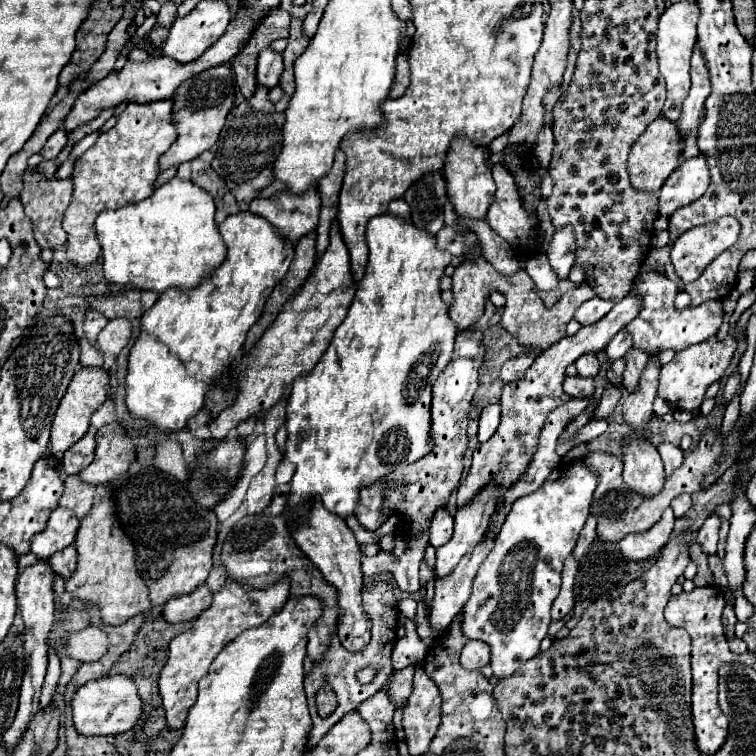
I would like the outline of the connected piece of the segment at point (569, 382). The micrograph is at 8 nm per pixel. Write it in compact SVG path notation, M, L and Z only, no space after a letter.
M568 376L564 380L564 392L572 398L588 398L594 400L594 380L582 376Z

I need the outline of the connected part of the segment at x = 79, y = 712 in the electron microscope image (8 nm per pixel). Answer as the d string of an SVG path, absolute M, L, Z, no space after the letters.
M104 676L92 682L86 682L72 700L74 726L82 736L110 736L122 734L136 726L142 716L142 700L138 696L138 688L130 676Z

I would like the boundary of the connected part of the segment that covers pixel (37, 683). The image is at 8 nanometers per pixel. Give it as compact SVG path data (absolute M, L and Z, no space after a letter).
M38 560L34 566L28 566L16 582L16 596L18 596L18 608L22 612L26 632L24 632L24 650L26 650L26 672L24 672L24 682L20 688L20 706L16 720L12 728L4 734L4 746L10 750L16 746L16 740L24 734L24 728L32 720L32 716L38 710L38 700L40 700L40 688L46 676L46 652L48 652L48 632L52 630L54 624L54 570L48 560Z

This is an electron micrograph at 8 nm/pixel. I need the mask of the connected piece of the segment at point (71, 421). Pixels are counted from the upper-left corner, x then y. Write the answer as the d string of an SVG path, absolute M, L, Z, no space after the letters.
M86 366L80 372L76 372L76 376L72 378L56 414L54 414L54 422L52 422L52 436L50 436L50 454L62 454L66 452L72 444L76 444L90 426L90 416L104 404L108 392L106 386L110 382L110 376L104 368L94 368L94 366Z

